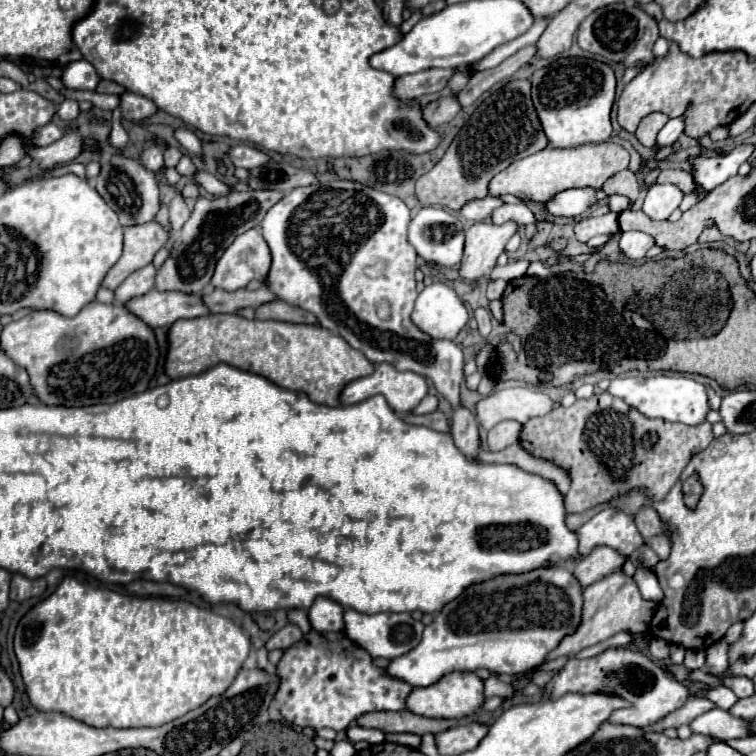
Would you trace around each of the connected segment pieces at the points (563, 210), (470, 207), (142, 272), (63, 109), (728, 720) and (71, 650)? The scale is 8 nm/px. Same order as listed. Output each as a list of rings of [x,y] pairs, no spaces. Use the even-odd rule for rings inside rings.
[[[576,187],[576,189],[564,189],[556,195],[552,195],[544,209],[552,217],[578,217],[584,211],[588,211],[594,203],[600,203],[604,199],[602,189],[594,187]]]
[[[484,197],[484,199],[476,199],[470,201],[468,205],[464,205],[464,209],[460,209],[460,215],[470,219],[470,221],[490,221],[494,209],[502,207],[504,201],[500,197]]]
[[[152,263],[142,267],[142,269],[138,269],[138,271],[134,271],[132,275],[128,275],[124,279],[124,283],[114,291],[116,303],[126,303],[132,297],[148,293],[154,287],[154,275],[156,275],[156,269],[154,269]]]
[[[64,99],[64,101],[60,103],[58,115],[60,115],[60,119],[64,119],[64,121],[74,121],[74,119],[78,119],[78,117],[80,117],[80,107],[78,107],[78,101]]]
[[[714,707],[712,711],[696,717],[690,729],[700,735],[712,735],[720,739],[738,739],[752,735],[752,723],[748,719],[734,717],[730,711]]]
[[[66,577],[50,597],[36,603],[20,619],[20,623],[16,627],[16,633],[14,633],[14,653],[16,653],[18,665],[20,665],[20,675],[22,675],[28,699],[38,711],[58,711],[58,713],[64,713],[64,715],[68,715],[76,721],[82,721],[90,727],[116,727],[116,729],[124,729],[124,727],[160,727],[160,725],[166,725],[166,723],[186,715],[188,711],[200,707],[212,695],[222,695],[230,687],[230,683],[238,675],[244,659],[250,653],[250,639],[232,619],[216,615],[210,609],[196,607],[190,601],[182,601],[181,606],[181,600],[167,597],[166,599],[163,597],[128,597],[128,595],[120,595],[116,591],[103,587],[84,585],[76,577]]]

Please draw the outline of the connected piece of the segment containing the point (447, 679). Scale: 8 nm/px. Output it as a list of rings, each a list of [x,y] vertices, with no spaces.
[[[452,671],[446,673],[440,681],[428,685],[428,687],[420,687],[420,689],[412,689],[412,693],[406,699],[406,709],[410,709],[416,715],[424,715],[424,717],[440,717],[440,719],[460,719],[464,715],[470,715],[474,711],[480,709],[482,701],[484,701],[484,685],[482,679],[478,675],[474,675],[472,671]]]

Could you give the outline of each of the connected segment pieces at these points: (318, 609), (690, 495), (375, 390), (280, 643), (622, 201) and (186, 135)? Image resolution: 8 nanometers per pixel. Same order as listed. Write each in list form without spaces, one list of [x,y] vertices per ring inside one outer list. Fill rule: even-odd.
[[[316,597],[316,601],[308,609],[308,619],[312,629],[316,631],[342,631],[344,621],[342,621],[344,607],[328,597]]]
[[[690,477],[688,481],[684,481],[684,493],[686,493],[686,505],[688,507],[694,507],[700,493],[702,493],[702,485],[698,483],[696,477]]]
[[[376,365],[374,373],[362,379],[356,379],[344,387],[340,393],[342,405],[360,403],[372,395],[384,395],[388,405],[396,413],[410,413],[426,397],[428,385],[426,379],[412,371],[396,371],[392,365]]]
[[[288,623],[286,627],[282,627],[280,631],[276,631],[268,641],[266,641],[266,649],[288,649],[290,645],[294,645],[296,641],[300,641],[304,633],[300,631],[300,627],[296,627],[294,623]]]
[[[610,195],[610,197],[608,197],[608,209],[610,209],[612,213],[620,213],[620,211],[624,211],[626,207],[630,207],[630,201],[628,201],[626,197],[620,197],[620,195]]]
[[[182,127],[174,135],[186,152],[203,157],[202,142],[193,130]]]

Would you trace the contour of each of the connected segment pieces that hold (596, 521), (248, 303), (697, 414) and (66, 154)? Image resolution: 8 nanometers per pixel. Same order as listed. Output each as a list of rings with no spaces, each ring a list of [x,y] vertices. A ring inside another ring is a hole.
[[[604,509],[594,515],[576,531],[576,535],[580,557],[588,557],[600,545],[612,547],[616,553],[630,557],[644,543],[634,519],[614,509]]]
[[[262,285],[258,291],[240,289],[236,293],[228,293],[224,289],[214,289],[206,295],[202,295],[202,303],[208,307],[210,313],[236,313],[242,307],[260,307],[262,303],[274,301],[276,295]]]
[[[668,375],[616,377],[616,379],[612,379],[608,393],[624,399],[630,407],[638,409],[646,417],[656,417],[656,419],[664,419],[664,421],[678,421],[684,425],[704,423],[706,415],[710,411],[706,387],[690,377],[668,377]]]
[[[68,129],[66,135],[58,141],[54,141],[48,147],[26,147],[28,155],[32,155],[42,169],[52,169],[58,163],[68,163],[72,161],[80,151],[82,151],[82,137],[78,131]]]

